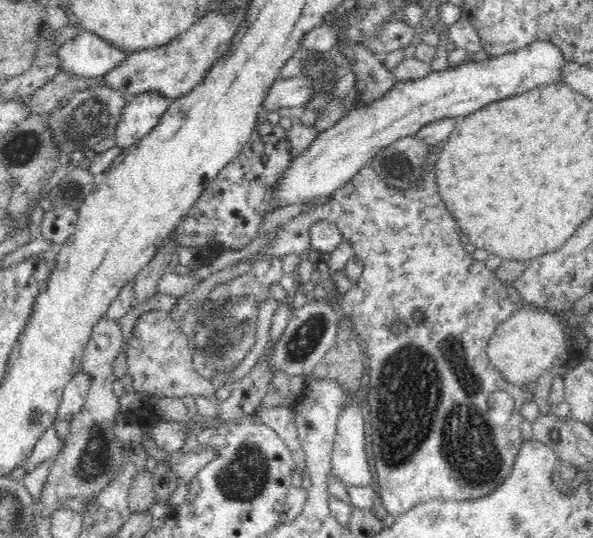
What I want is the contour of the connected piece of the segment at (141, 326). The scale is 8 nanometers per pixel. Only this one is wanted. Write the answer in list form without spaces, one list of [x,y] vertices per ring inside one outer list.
[[[168,311],[144,312],[135,323],[131,340],[126,345],[127,374],[133,378],[134,392],[144,400],[151,397],[205,396],[218,405],[215,399],[217,385],[210,379],[198,375],[192,365],[191,349],[187,347],[187,338],[180,324],[169,317]]]

